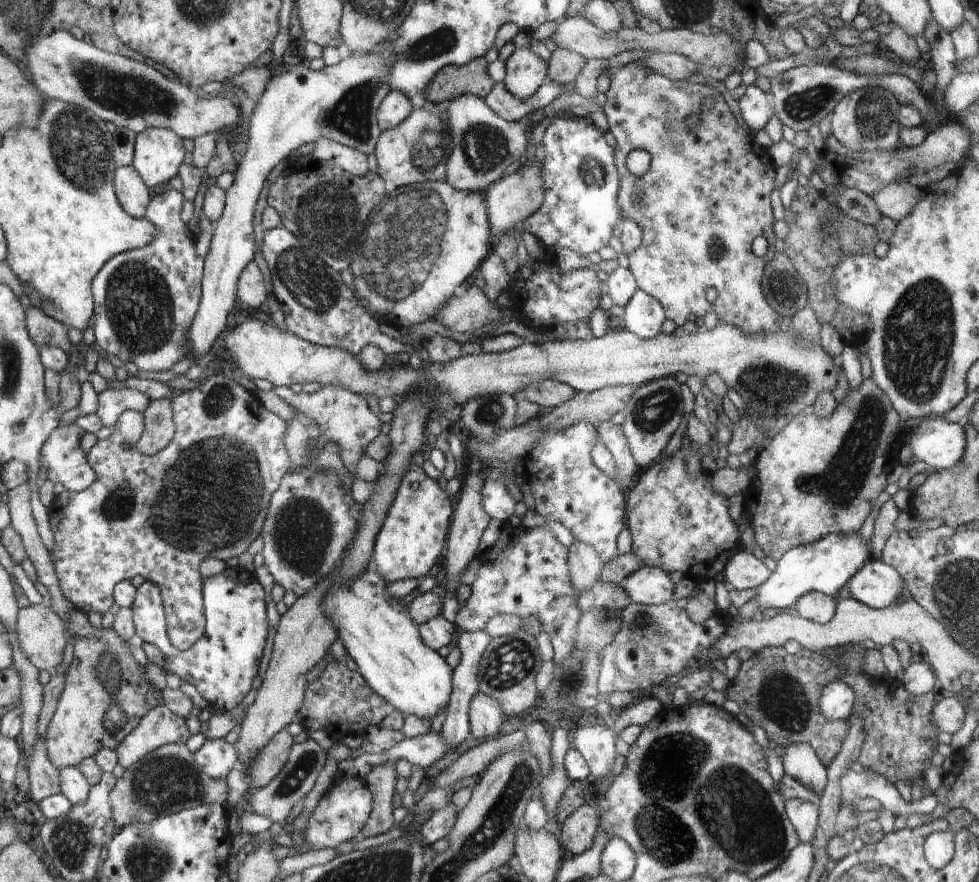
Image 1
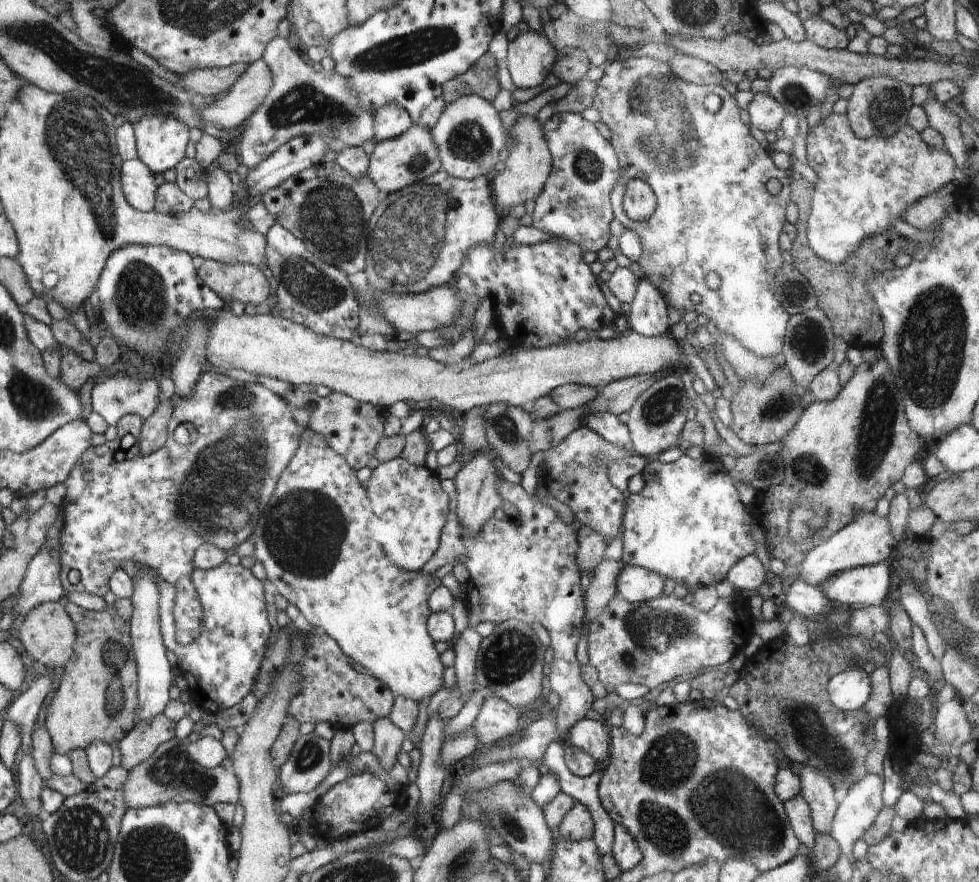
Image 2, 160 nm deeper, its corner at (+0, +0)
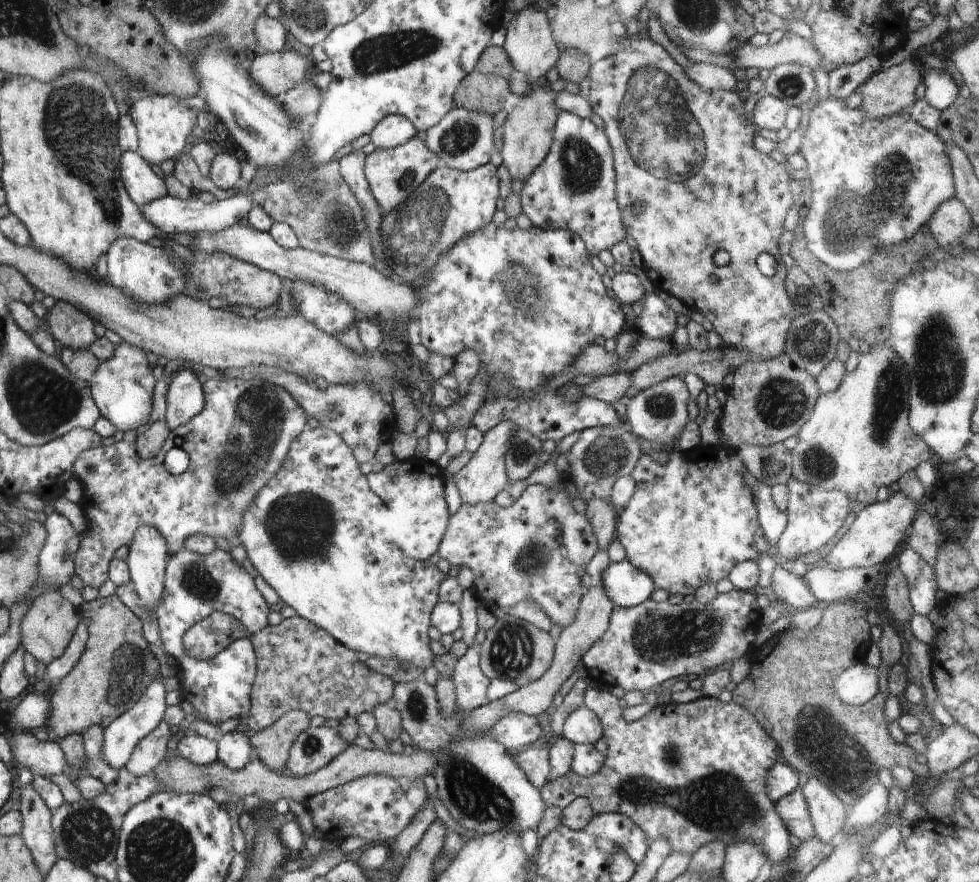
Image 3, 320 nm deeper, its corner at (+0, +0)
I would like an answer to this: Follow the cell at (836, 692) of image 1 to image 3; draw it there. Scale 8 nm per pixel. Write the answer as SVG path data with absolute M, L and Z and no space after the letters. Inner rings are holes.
M861 661L855 666L835 675L832 688L840 702L860 706L879 694L877 668Z

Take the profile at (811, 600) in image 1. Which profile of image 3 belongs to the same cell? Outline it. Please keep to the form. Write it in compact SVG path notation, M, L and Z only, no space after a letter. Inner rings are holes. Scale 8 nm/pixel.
M780 565L773 571L771 586L778 599L783 600L793 611L806 610L819 603L803 577L784 570Z

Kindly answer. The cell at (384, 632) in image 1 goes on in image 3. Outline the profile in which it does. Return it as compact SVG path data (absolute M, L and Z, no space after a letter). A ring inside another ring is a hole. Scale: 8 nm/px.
M322 426L314 430L306 430L305 433L302 433L302 438L298 438L298 442L294 442L294 450L289 450L289 452L290 458L285 459L286 466L282 466L282 474L278 474L278 478L274 478L274 482L270 482L270 486L266 486L266 490L262 490L262 498L258 498L258 502L253 502L245 514L243 529L239 537L244 550L248 553L248 560L258 570L260 576L276 591L280 599L294 609L296 615L321 627L342 646L362 652L366 658L377 656L382 659L397 659L400 662L408 660L415 667L422 668L424 673L425 669L435 665L435 656L430 649L431 641L428 637L428 630L431 626L431 613L439 602L440 584L445 580L442 572L436 565L429 564L428 561L418 562L418 560L406 557L406 554L402 554L402 550L388 538L391 530L391 516L388 508L386 508L384 500L372 488L368 488L369 482L366 482L366 476L360 472L356 455L340 435Z

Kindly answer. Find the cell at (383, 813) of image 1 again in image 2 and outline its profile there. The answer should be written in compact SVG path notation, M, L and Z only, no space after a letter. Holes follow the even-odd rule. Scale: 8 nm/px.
M378 718L373 724L373 750L382 770L390 772L396 765L398 754L402 751L405 733L396 728L389 718Z

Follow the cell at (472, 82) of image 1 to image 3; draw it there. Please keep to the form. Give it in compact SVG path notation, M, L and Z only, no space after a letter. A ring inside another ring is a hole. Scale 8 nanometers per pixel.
M489 45L482 52L476 67L458 84L452 96L453 104L476 112L488 112L494 116L503 109L506 99L511 94L508 80L512 72L515 72L514 66L510 64L504 48Z

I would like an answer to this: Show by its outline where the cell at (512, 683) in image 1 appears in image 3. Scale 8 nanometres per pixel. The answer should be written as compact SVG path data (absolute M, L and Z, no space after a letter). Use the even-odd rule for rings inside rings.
M509 614L497 619L494 626L486 631L484 642L479 645L479 666L486 678L489 681L508 680L522 687L544 676L555 652L556 641L549 632Z

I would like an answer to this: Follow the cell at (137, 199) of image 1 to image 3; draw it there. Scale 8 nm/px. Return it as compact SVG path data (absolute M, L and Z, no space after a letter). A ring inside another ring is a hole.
M123 152L120 174L126 193L139 208L152 204L160 196L168 195L166 186L162 186L162 178L154 174L154 170L138 152Z

